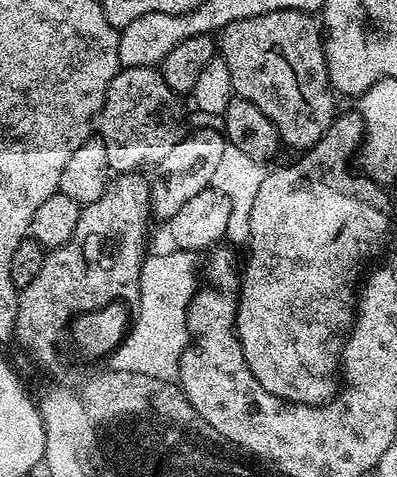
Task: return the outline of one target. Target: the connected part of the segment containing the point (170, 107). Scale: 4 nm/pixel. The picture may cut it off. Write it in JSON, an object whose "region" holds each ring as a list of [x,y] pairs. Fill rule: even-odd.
{"region":[[[157,68],[122,69],[106,90],[102,110],[96,118],[96,136],[104,143],[104,151],[108,151],[111,159],[130,157],[134,164],[131,166],[149,166],[182,140],[182,101],[183,98],[164,83]]]}

